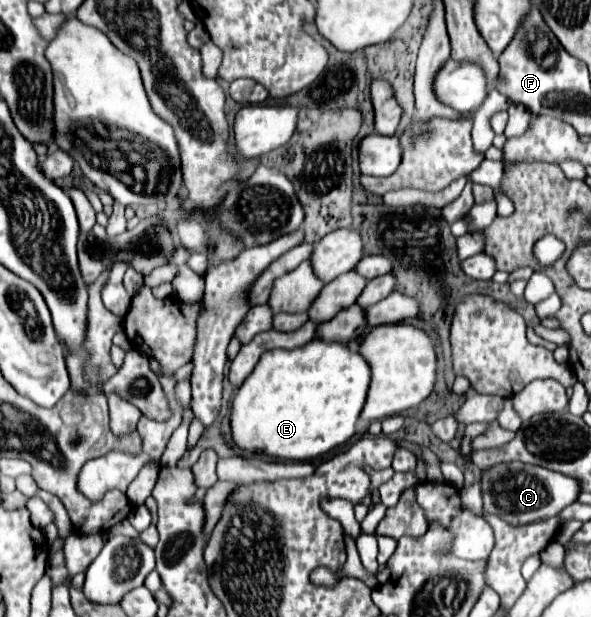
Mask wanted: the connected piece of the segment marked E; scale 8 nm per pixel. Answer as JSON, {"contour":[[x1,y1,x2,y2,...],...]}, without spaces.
{"contour":[[314,338,298,350,268,350,234,396,232,438,246,452,258,452,278,460,312,460,342,446,356,434,356,422,366,404,370,380,370,364,360,352,350,350,342,342]]}

